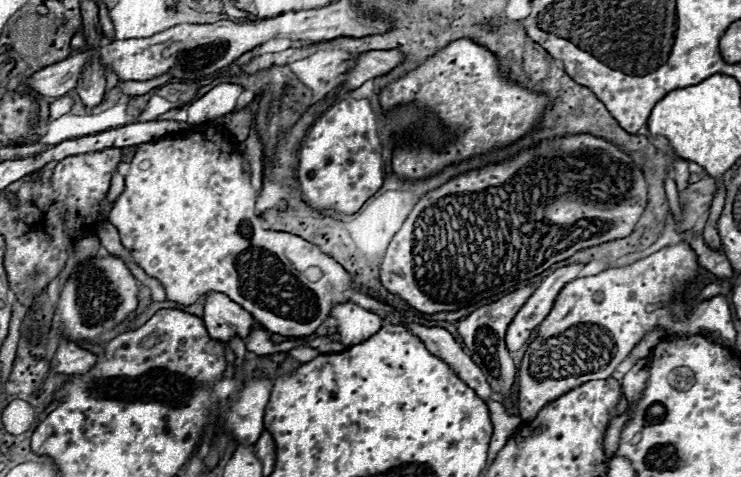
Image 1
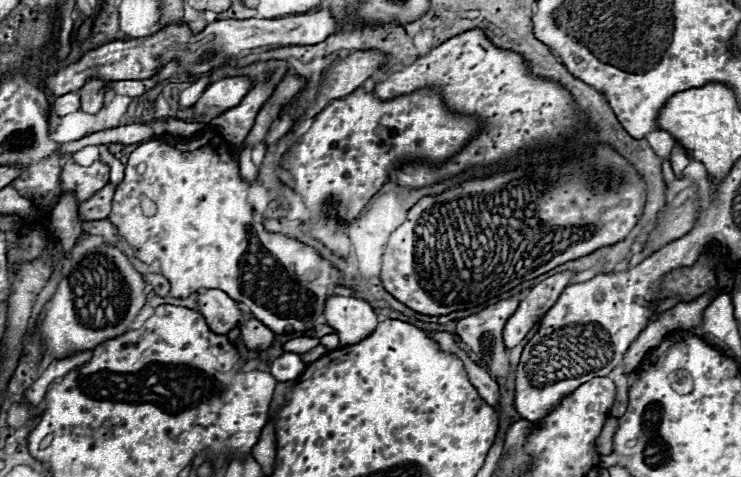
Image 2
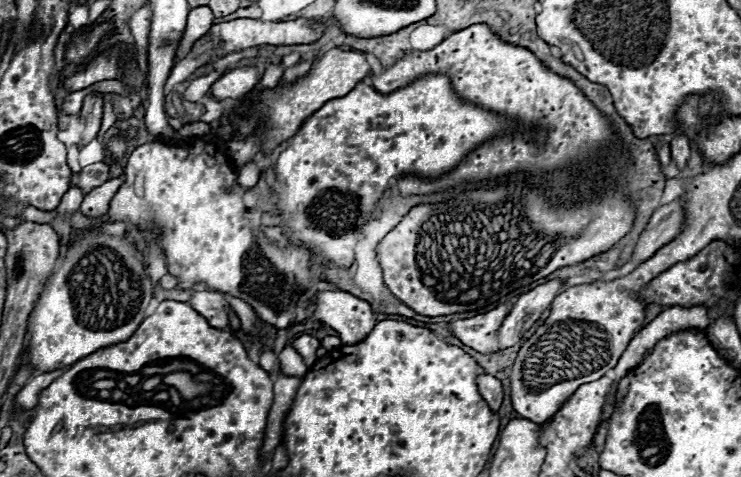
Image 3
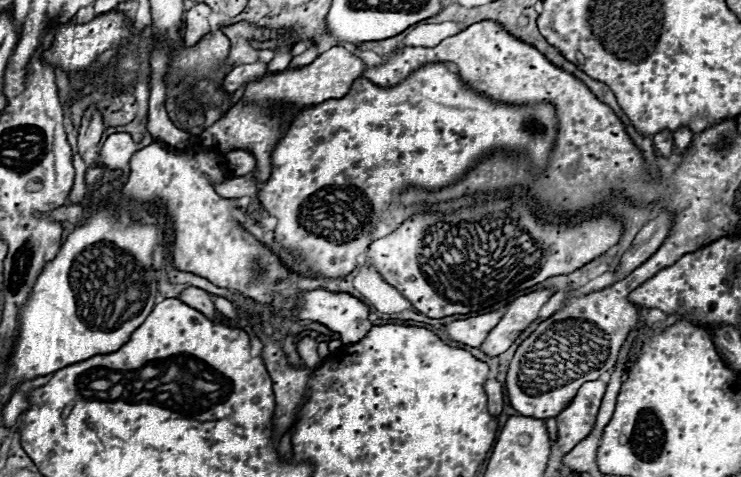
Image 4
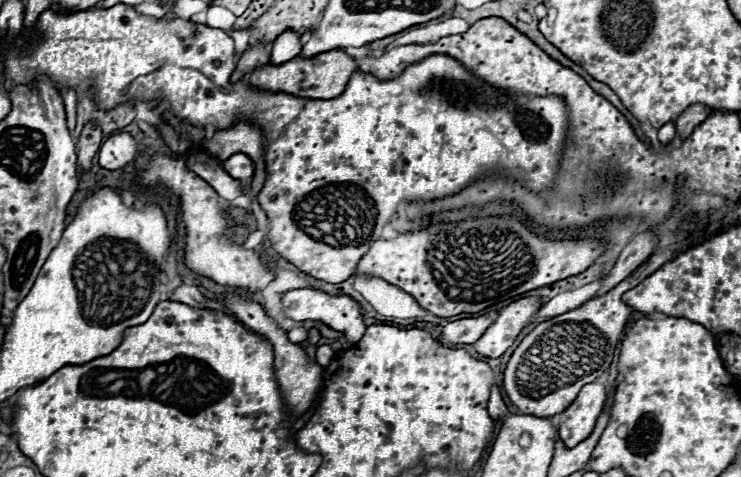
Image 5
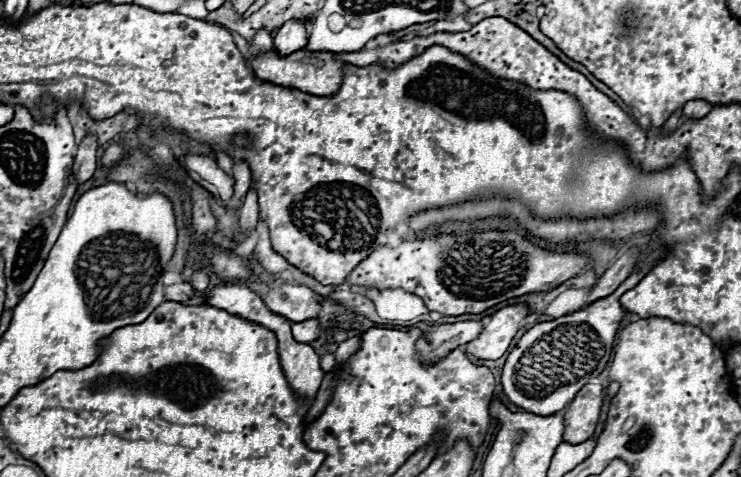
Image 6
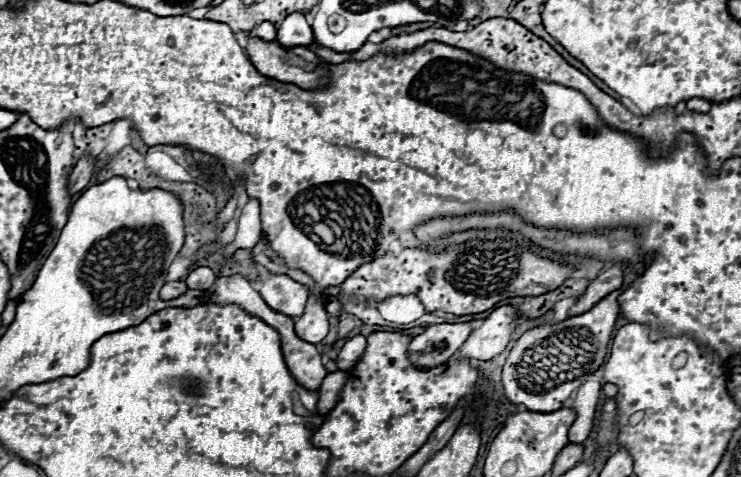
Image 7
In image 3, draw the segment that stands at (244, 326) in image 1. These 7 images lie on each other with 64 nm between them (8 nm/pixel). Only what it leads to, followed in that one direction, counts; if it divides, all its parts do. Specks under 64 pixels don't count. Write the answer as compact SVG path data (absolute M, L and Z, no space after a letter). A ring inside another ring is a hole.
M194 290L188 304L198 310L214 328L226 328L228 326L228 314L226 306L228 302L224 300L222 294L218 292L208 292L208 290Z

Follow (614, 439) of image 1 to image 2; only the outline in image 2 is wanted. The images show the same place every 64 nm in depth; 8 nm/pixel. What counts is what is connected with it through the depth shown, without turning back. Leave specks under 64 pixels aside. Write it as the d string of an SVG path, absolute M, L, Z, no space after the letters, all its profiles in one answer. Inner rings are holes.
M608 418L608 420L604 422L604 428L602 428L602 432L600 432L598 440L596 440L596 450L598 450L600 454L612 452L612 436L614 436L616 424L618 424L616 418Z

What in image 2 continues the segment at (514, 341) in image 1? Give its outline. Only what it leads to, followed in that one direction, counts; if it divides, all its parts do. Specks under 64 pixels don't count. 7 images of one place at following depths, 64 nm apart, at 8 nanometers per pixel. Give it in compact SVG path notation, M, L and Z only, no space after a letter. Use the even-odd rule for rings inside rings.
M560 272L540 284L536 284L528 296L520 302L516 312L508 318L504 326L504 346L514 348L518 346L524 336L530 332L530 328L542 320L542 316L552 308L560 292L568 286L568 280L572 278L572 272Z

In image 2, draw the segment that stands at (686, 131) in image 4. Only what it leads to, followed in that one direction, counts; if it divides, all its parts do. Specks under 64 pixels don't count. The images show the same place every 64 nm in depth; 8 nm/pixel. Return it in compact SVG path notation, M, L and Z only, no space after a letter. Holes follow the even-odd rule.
M680 142L674 144L672 154L670 154L670 162L672 162L672 170L676 172L676 178L682 178L682 170L690 164L690 156Z

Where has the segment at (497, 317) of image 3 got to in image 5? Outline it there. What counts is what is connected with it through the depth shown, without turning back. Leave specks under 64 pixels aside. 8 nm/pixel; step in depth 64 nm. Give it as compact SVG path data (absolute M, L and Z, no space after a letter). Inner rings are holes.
M486 314L486 316L480 316L480 318L464 318L464 320L450 322L442 328L440 342L474 344L486 332L486 328L494 322L494 318L496 318L494 314Z

